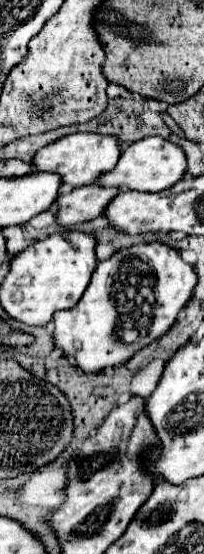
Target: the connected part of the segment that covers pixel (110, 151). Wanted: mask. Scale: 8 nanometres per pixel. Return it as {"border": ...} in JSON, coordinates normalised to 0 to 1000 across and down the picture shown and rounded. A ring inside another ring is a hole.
{"border":[[[377,238],[309,245],[240,264],[201,267],[162,285],[162,307],[191,310],[279,310],[299,314],[299,325],[338,336],[426,336],[466,332],[485,318],[534,310],[593,282],[593,256],[564,245],[505,245],[505,242],[446,242],[446,238]]]}

